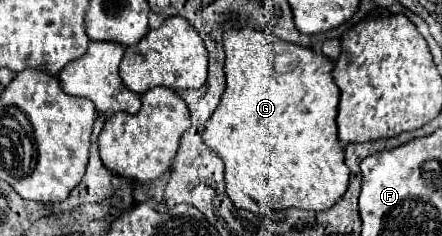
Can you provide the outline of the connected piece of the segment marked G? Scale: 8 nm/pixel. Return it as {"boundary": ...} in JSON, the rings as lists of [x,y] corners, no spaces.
{"boundary":[[[260,28],[228,30],[224,34],[224,50],[226,90],[202,136],[206,146],[214,150],[226,166],[224,180],[228,198],[236,208],[254,214],[286,210],[292,206],[304,210],[332,208],[346,192],[350,178],[350,170],[344,164],[344,150],[336,132],[336,108],[340,90],[330,76],[334,60],[324,54],[316,54],[310,48],[280,40]]]}

